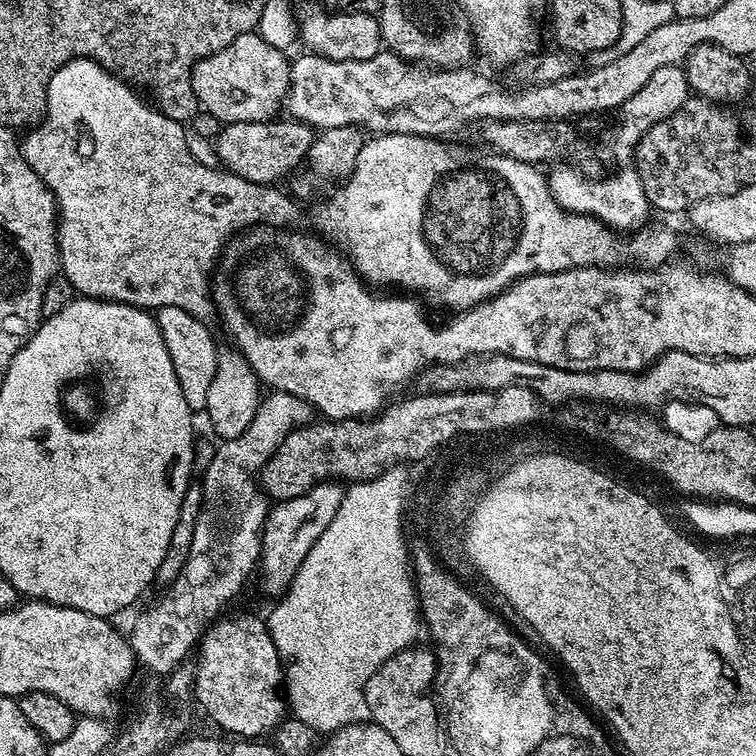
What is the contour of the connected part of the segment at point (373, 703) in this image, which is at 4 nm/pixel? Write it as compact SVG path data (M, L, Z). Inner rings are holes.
M413 646L395 652L375 674L368 679L364 687L364 697L368 703L369 717L382 726L402 746L408 749L408 712L414 712L414 706L422 706L422 702L434 699L432 683L436 680L437 653L431 647Z

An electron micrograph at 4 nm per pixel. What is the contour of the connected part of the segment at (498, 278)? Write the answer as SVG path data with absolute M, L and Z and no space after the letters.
M385 132L365 139L358 162L354 162L354 170L337 187L341 188L329 198L328 204L321 206L320 228L329 236L327 239L346 254L357 276L369 285L389 284L392 287L389 289L407 290L412 294L436 292L436 300L442 307L463 310L473 308L483 300L491 300L511 288L517 280L533 275L532 264L488 268L488 276L484 276L484 268L472 276L472 272L468 272L468 264L444 264L448 256L440 256L440 252L436 252L436 248L444 244L444 232L436 228L436 220L424 220L424 200L428 200L428 192L432 192L432 180L436 180L436 176L444 176L444 168L448 168L448 152L440 148L443 142L440 138L401 132Z

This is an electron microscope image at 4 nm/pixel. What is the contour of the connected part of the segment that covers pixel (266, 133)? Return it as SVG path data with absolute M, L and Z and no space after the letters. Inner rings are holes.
M273 118L258 122L228 122L214 141L216 156L227 171L255 184L275 185L291 168L303 165L314 139L314 129L303 120Z

